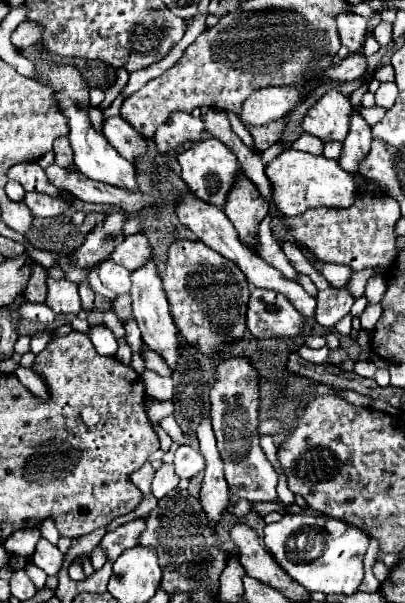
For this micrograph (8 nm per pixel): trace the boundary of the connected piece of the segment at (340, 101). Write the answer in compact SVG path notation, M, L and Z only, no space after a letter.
M328 90L302 118L302 130L322 142L344 142L350 122L350 102L338 90Z

